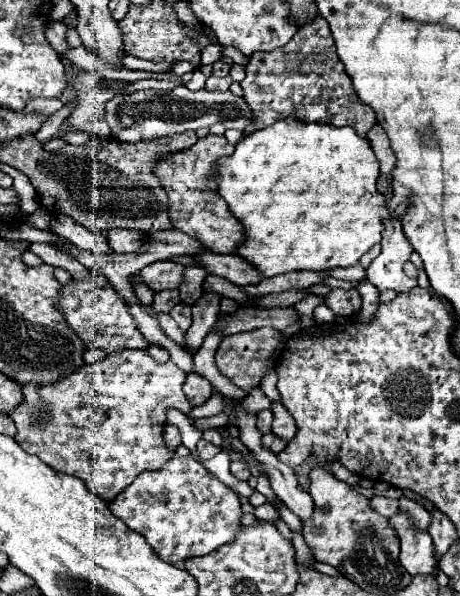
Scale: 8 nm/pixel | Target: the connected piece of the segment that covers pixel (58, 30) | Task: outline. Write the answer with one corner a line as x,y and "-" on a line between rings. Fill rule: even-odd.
49,21
49,23
47,23
45,35
47,35
51,47
53,47
57,53
67,53
67,51
71,49
69,43
67,43
67,39
65,39
65,33
67,33
67,27
65,27
63,23
59,23
59,21

